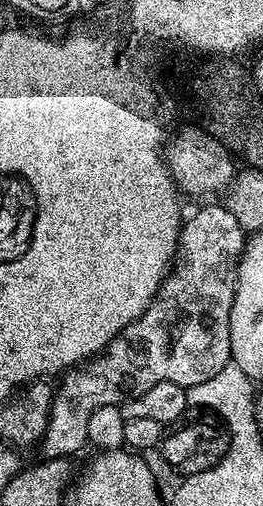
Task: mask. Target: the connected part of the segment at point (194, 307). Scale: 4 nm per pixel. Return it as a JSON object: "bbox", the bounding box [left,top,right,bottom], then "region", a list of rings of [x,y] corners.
{"bbox":[43,203,247,458],"region":[[[224,203],[202,204],[196,210],[198,212],[190,216],[188,213],[182,223],[181,237],[177,239],[177,254],[147,311],[138,320],[132,320],[106,346],[105,351],[69,369],[60,377],[61,385],[55,388],[53,401],[49,403],[49,425],[43,441],[46,457],[66,458],[75,455],[81,447],[86,447],[85,423],[95,410],[112,404],[124,405],[159,382],[175,382],[180,388],[188,390],[199,382],[207,382],[207,378],[219,374],[230,363],[229,311],[237,289],[237,262],[245,249],[247,233]]]}

